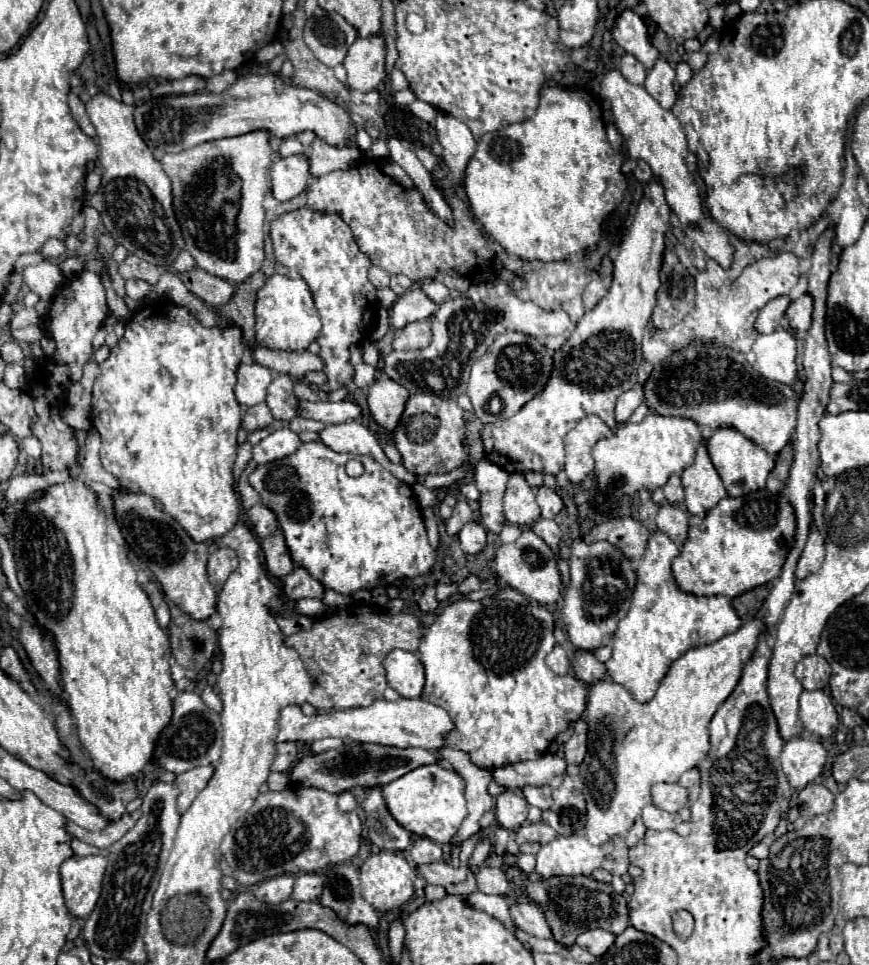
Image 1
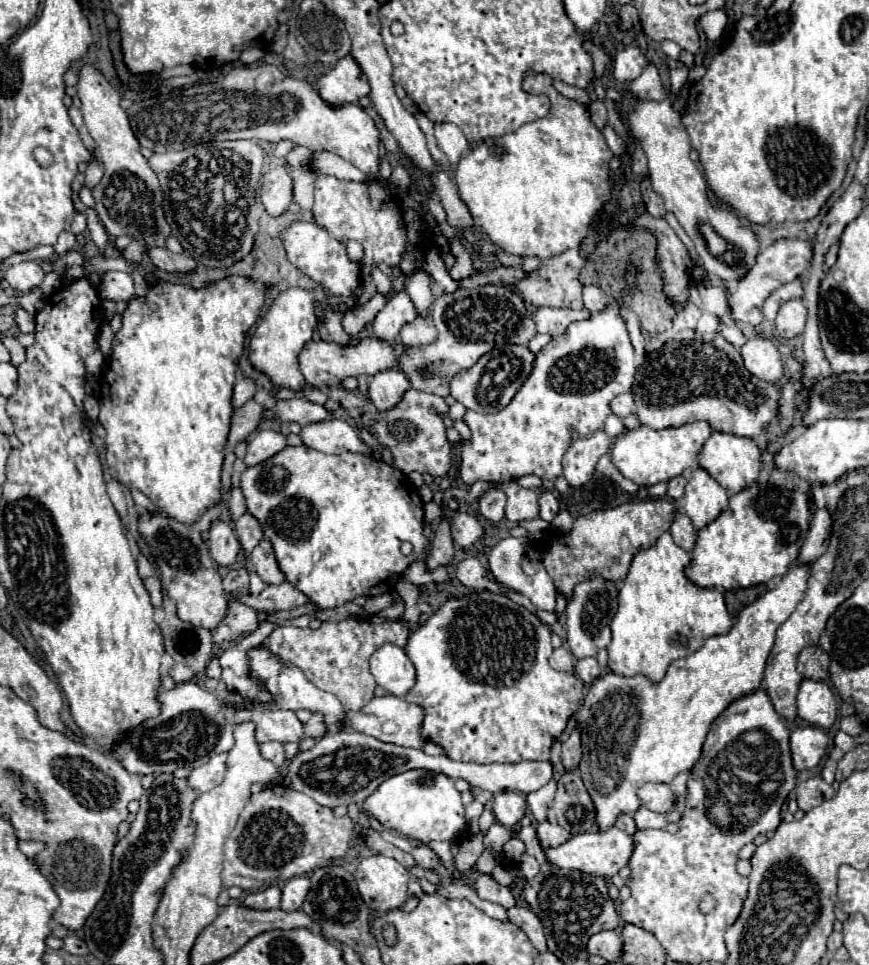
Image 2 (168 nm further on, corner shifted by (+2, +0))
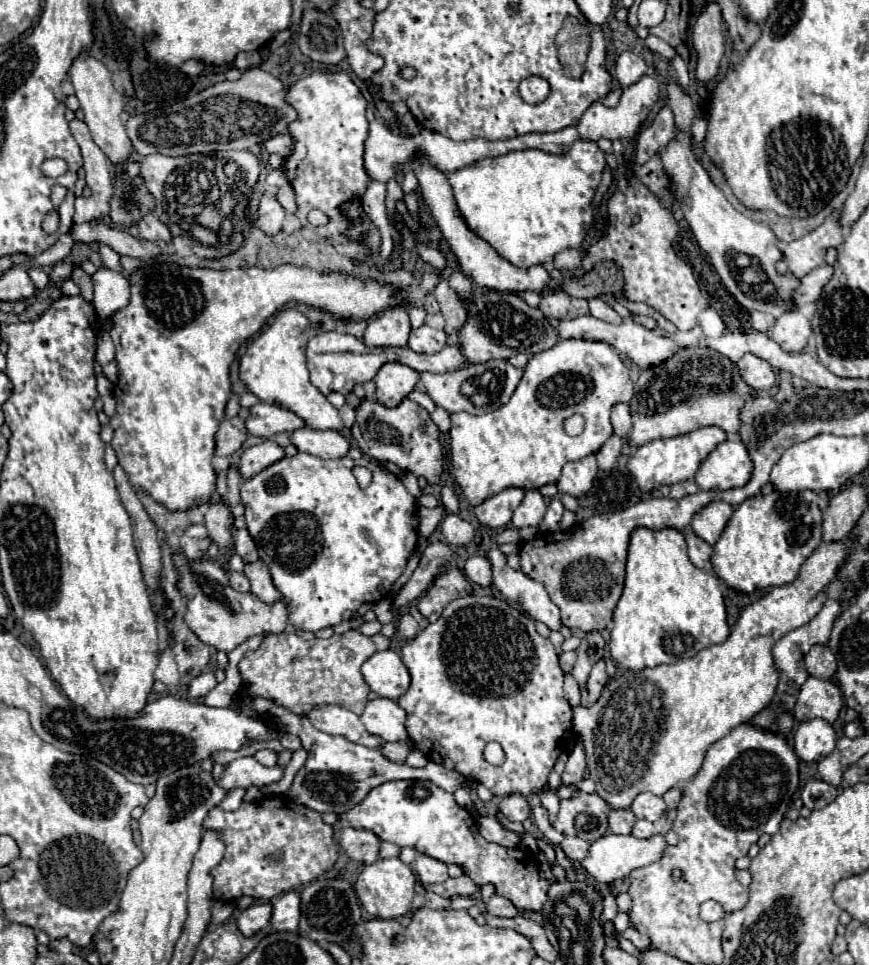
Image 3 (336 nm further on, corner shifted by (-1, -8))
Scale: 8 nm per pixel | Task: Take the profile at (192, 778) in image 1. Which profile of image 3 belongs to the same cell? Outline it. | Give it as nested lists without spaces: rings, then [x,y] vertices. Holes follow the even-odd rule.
[[[251,756],[251,758],[237,758],[229,764],[225,764],[223,776],[217,780],[217,784],[223,790],[231,792],[237,786],[243,786],[243,788],[249,788],[253,784],[267,786],[267,784],[273,784],[273,782],[279,782],[281,776],[283,776],[281,766],[265,768]]]

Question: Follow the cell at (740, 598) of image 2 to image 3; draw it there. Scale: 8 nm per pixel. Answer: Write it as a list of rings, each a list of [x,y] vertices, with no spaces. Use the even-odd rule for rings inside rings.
[[[727,590],[725,592],[725,606],[727,606],[727,622],[729,626],[733,628],[741,610],[747,606],[747,604],[753,604],[761,598],[761,592],[759,594],[743,594],[743,592],[735,592],[735,590]]]

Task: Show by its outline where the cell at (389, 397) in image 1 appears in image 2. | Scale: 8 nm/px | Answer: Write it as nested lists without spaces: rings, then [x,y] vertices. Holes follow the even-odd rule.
[[[390,368],[390,370],[378,372],[372,378],[368,398],[374,402],[378,410],[390,410],[392,406],[396,406],[396,402],[400,402],[400,398],[408,388],[410,388],[410,382],[406,374],[396,368]]]

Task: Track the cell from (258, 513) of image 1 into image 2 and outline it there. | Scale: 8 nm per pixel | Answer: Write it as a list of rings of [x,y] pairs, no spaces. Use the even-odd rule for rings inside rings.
[[[248,512],[238,518],[236,522],[236,534],[238,534],[238,540],[242,544],[242,548],[246,552],[252,552],[258,542],[262,540],[262,530],[260,530],[260,522],[256,522],[256,518],[252,518]]]

